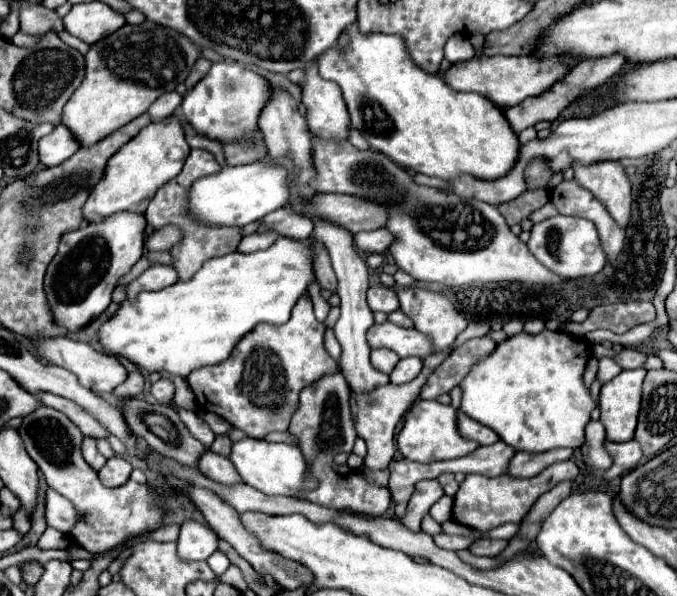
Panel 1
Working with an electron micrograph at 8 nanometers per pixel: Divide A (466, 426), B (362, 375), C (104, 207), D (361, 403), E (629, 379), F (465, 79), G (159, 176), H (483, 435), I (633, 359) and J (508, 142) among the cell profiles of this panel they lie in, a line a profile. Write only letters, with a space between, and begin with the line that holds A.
A H
B
C G
D
E
F
I
J

